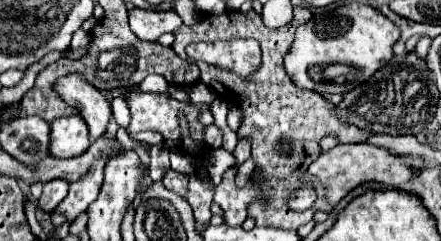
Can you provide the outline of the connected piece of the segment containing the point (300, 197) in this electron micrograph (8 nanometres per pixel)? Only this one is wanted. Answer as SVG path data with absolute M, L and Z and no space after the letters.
M298 187L294 197L288 201L288 205L294 211L306 211L312 207L314 199L316 199L316 193L312 191L312 187Z

